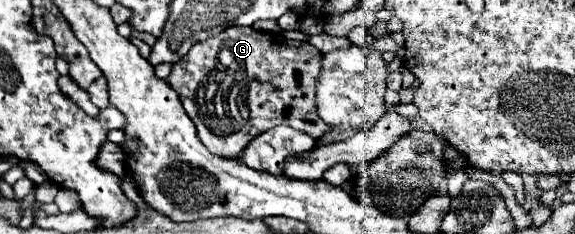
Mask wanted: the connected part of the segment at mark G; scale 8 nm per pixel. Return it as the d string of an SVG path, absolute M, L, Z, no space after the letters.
M228 27L220 35L192 45L188 55L172 65L172 73L166 83L180 95L182 107L198 129L202 145L218 157L238 159L246 145L276 125L294 127L312 139L322 139L330 127L322 123L314 107L314 87L320 75L322 59L320 51L308 41L294 41L294 45L280 33L262 33L252 27Z

